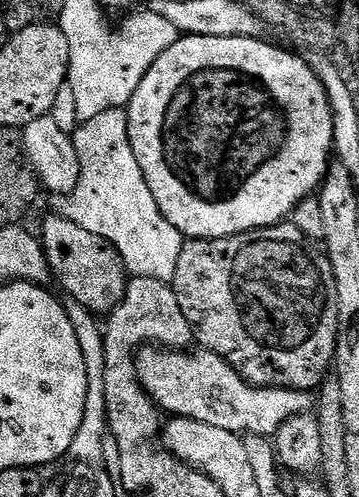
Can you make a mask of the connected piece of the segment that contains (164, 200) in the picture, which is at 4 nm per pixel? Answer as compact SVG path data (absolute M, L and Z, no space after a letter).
M180 36L163 54L160 55L148 73L141 79L132 99L125 106L127 110L127 126L129 127L129 143L133 147L133 155L137 155L137 163L145 175L145 183L149 183L149 191L153 191L153 199L157 199L157 207L177 227L187 239L210 239L212 237L232 237L238 233L248 233L254 229L267 229L271 225L286 222L291 213L302 201L312 196L323 183L327 174L327 166L333 161L333 117L331 104L327 99L321 79L315 74L310 64L302 61L298 52L290 48L278 49L270 45L267 39L257 37L193 37Z

